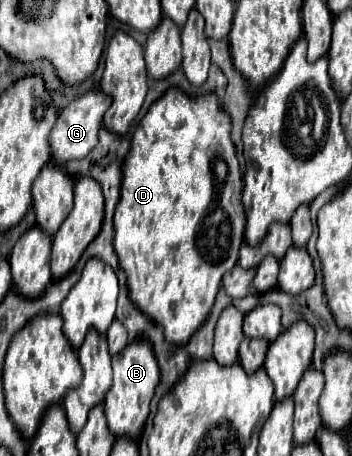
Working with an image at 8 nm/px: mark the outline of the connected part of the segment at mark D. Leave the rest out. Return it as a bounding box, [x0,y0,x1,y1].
[114,88,246,344]

